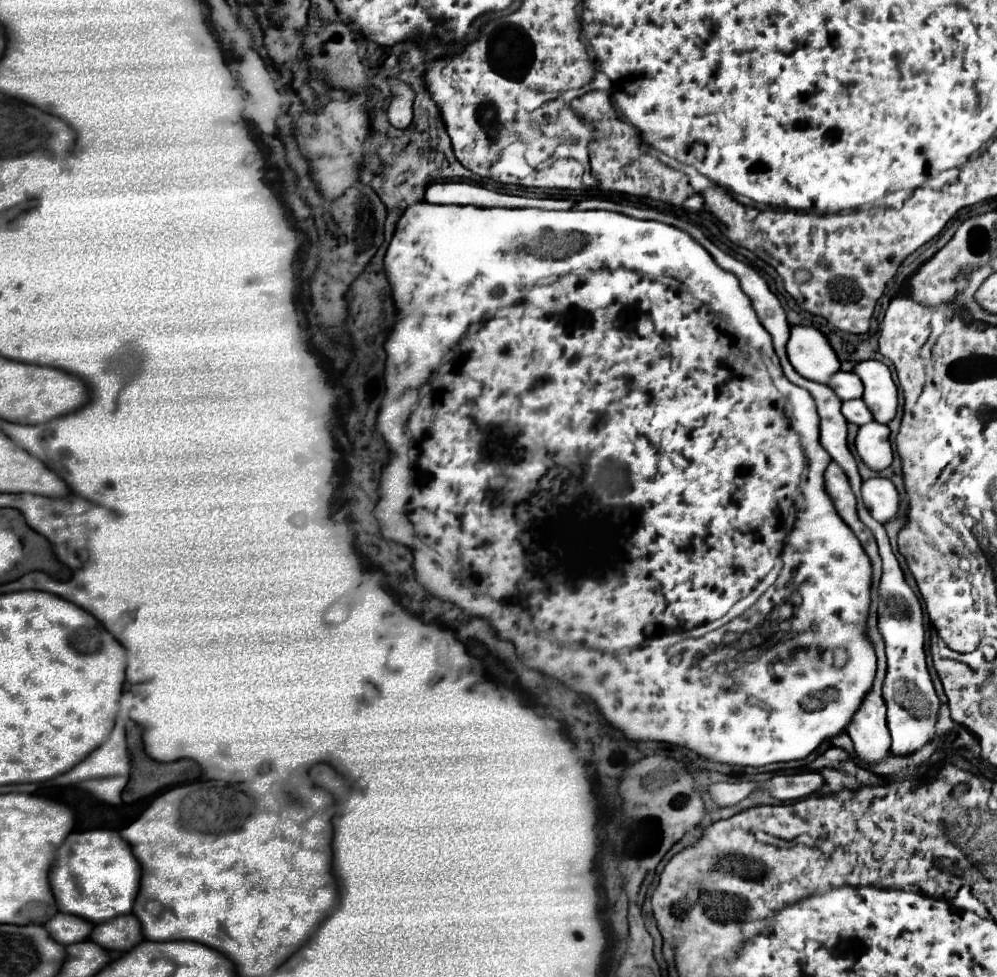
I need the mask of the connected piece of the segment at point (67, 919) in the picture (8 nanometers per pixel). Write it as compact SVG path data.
M57 913L45 923L45 929L49 929L53 941L61 945L71 945L77 941L85 941L93 929L93 923L81 921L81 917L71 917L67 913Z

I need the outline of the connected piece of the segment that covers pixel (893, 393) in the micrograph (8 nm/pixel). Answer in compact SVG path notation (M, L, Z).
M861 361L855 365L853 373L857 373L865 385L863 401L875 421L889 423L897 413L897 387L891 379L889 367L881 361Z

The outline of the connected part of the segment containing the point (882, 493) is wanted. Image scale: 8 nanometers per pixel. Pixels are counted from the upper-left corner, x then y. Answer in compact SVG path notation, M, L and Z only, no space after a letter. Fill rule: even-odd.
M871 477L871 479L863 481L861 495L863 495L863 501L865 501L869 513L879 523L887 523L889 519L893 519L897 515L899 493L897 493L895 485L889 479Z

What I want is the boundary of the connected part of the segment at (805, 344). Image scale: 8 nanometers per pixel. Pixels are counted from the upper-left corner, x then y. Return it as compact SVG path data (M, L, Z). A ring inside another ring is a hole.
M793 325L787 341L787 357L795 371L805 379L827 383L839 371L839 359L827 337L815 327Z

